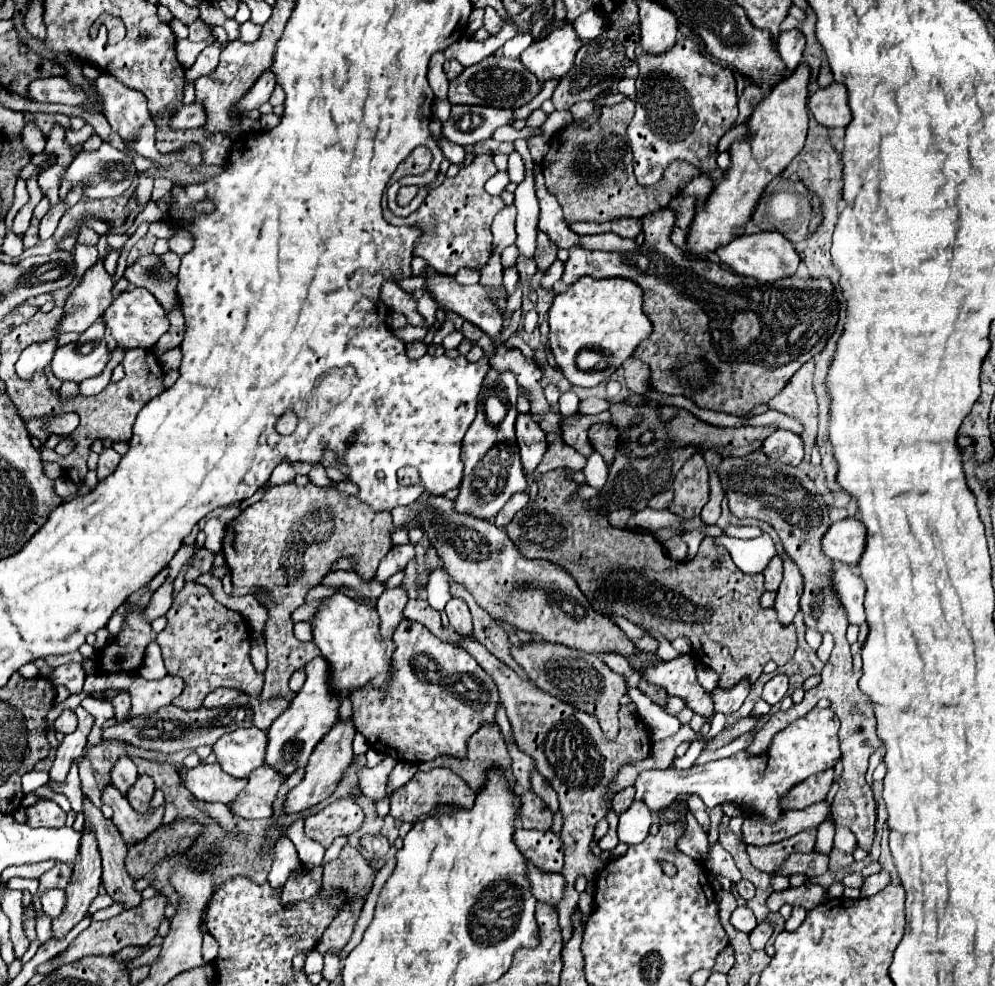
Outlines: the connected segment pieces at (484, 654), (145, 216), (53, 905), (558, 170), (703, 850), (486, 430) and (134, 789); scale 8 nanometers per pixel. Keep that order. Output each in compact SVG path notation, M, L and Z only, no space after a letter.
M426 599L408 601L404 607L404 617L410 621L418 621L426 625L438 639L464 647L490 677L498 685L500 699L506 707L508 719L512 723L512 733L518 747L536 759L536 769L542 777L548 779L552 789L558 793L564 827L560 839L564 843L564 871L566 877L566 895L558 903L560 927L564 943L570 941L572 929L572 915L578 911L578 891L574 891L574 881L578 875L586 875L592 879L604 867L604 863L590 853L590 841L594 837L594 825L600 819L606 819L608 811L612 809L612 797L608 797L608 785L614 783L622 765L642 761L650 755L652 739L646 723L634 713L634 705L620 709L620 733L616 741L608 741L600 731L596 717L576 711L572 705L544 693L542 689L534 687L534 683L520 679L508 665L504 665L498 657L494 657L480 641L476 639L462 639L462 635L454 635L450 627L440 623L440 613L434 611Z
M151 200L133 221L132 227L126 231L126 234L132 236L141 223L161 222L162 216L163 212L158 208L157 204Z
M50 889L42 895L42 909L46 915L50 915L52 919L56 919L58 915L62 915L62 905L66 903L66 893L62 889Z
M624 97L618 105L602 107L600 117L592 127L584 129L572 125L562 129L550 141L550 151L540 167L546 189L558 199L568 225L576 221L604 223L618 217L646 217L654 211L662 211L686 187L686 183L690 183L690 179L700 175L698 167L678 160L670 163L658 185L648 189L636 183L630 143L626 139L626 127L632 121L634 107L634 99Z
M692 813L686 815L686 833L682 839L678 839L678 849L682 849L692 859L704 861L708 853L708 835L700 827L700 823L692 817Z
M490 373L486 377L486 389L484 393L498 391L502 387L502 395L508 399L508 413L504 421L498 425L490 423L486 419L484 411L484 397L478 403L478 415L470 429L466 431L466 437L462 441L462 461L464 461L464 477L460 485L460 495L454 501L454 511L474 515L476 519L496 519L498 511L506 505L510 495L526 491L526 477L522 471L520 455L518 455L518 443L514 437L514 421L516 421L516 395L518 395L518 383L512 373Z
M140 775L140 777L136 779L136 783L128 789L126 799L128 799L128 803L132 805L134 811L146 813L146 811L148 811L148 801L150 801L154 789L156 789L156 787L154 787L154 781L152 781L148 775Z

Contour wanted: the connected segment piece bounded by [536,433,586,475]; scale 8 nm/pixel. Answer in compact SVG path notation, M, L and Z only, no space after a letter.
M548 433L548 451L546 451L542 465L538 465L536 473L542 475L542 473L548 473L548 471L558 469L558 467L582 471L584 463L586 463L586 459L582 455L578 455L578 451L574 451L574 447L566 445L560 435Z

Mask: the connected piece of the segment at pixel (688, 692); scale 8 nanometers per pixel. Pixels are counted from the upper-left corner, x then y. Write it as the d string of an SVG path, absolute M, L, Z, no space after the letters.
M682 655L672 661L650 661L644 667L648 683L664 687L668 695L678 695L694 713L714 715L712 699L696 681L696 665L692 655Z

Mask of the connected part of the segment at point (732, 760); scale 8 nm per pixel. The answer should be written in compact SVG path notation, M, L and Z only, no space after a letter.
M814 707L806 717L776 733L768 751L762 755L752 755L744 749L728 759L710 761L706 765L696 765L684 771L668 767L662 771L656 769L640 773L634 783L636 799L642 801L652 813L660 813L676 799L696 793L702 797L708 809L722 803L736 803L748 815L758 815L760 819L770 819L770 823L774 823L774 819L782 817L782 799L792 787L836 763L840 757L838 729L840 721L832 709Z

